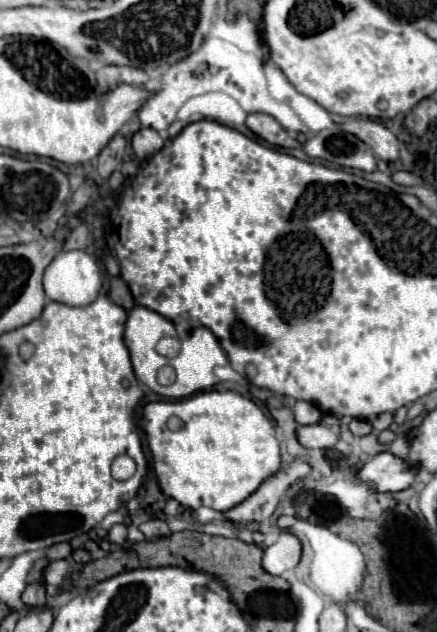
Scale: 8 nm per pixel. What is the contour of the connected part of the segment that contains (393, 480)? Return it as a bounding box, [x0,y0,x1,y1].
[356,452,416,492]

